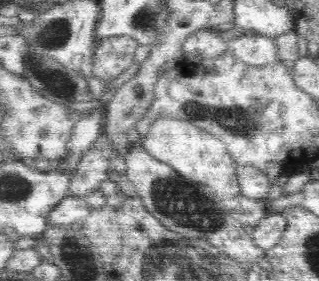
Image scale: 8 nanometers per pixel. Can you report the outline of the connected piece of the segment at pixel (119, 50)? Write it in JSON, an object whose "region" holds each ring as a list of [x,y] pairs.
{"region":[[[128,37],[98,41],[94,49],[92,77],[102,81],[118,78],[134,64],[138,44]]]}

